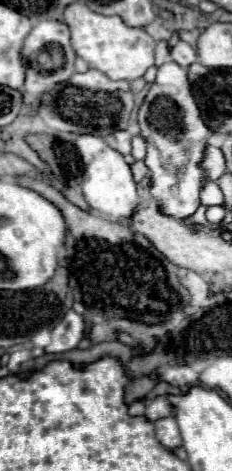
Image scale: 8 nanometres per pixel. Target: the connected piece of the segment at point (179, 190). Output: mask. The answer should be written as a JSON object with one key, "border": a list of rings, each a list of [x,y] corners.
{"border":[[[168,61],[158,67],[156,81],[150,85],[150,91],[138,111],[138,125],[148,143],[144,163],[152,173],[150,193],[158,201],[162,213],[170,213],[172,217],[184,221],[184,217],[192,215],[200,205],[198,193],[206,179],[200,169],[200,159],[214,133],[204,125],[200,109],[190,93],[186,71],[178,63]]]}

